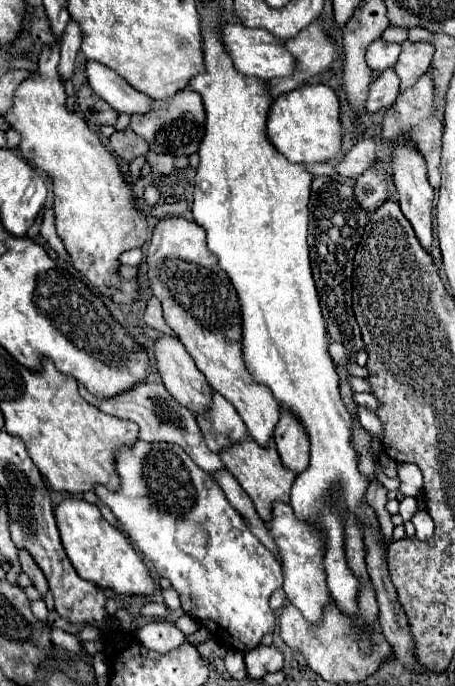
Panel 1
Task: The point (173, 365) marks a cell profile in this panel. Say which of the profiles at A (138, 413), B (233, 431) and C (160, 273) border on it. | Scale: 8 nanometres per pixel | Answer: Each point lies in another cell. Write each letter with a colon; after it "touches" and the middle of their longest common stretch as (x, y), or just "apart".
A: touches (176, 399)
B: touches (208, 407)
C: touches (194, 362)

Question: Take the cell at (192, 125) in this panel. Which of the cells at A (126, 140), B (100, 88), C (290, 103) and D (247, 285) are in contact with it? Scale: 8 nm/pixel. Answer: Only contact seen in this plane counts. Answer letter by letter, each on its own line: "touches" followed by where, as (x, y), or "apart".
A: touches (136, 133)
B: touches (143, 112)
C: apart
D: touches (204, 112)

